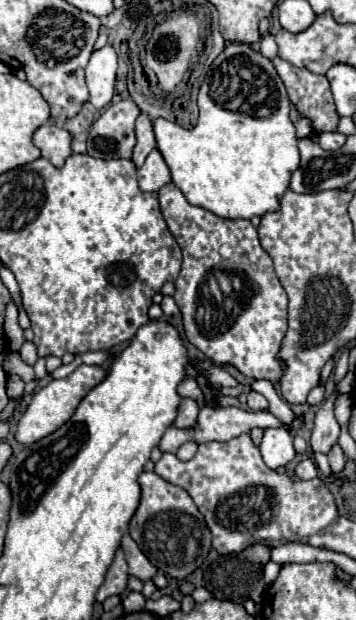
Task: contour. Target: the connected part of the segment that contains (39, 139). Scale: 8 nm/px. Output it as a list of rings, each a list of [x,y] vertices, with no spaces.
[[[51,122],[37,128],[33,142],[41,150],[41,156],[47,158],[57,168],[61,168],[65,164],[65,158],[69,158],[73,154],[71,152],[73,134]]]

